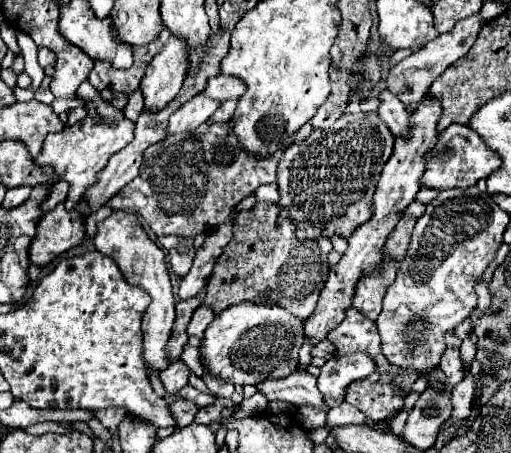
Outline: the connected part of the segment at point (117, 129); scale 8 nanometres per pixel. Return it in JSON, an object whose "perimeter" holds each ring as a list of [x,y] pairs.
{"perimeter":[[[76,93],[76,99],[80,99],[84,109],[88,111],[86,117],[80,123],[64,129],[62,133],[54,133],[54,135],[46,137],[46,143],[44,143],[38,159],[36,159],[38,165],[52,167],[62,179],[66,179],[70,183],[70,193],[68,193],[68,199],[66,199],[68,207],[76,207],[76,203],[84,197],[86,189],[92,187],[98,181],[96,175],[106,167],[108,159],[114,153],[118,153],[120,149],[124,149],[134,139],[134,123],[130,119],[106,123],[98,115],[96,105],[92,101],[82,99],[78,93]]]}

